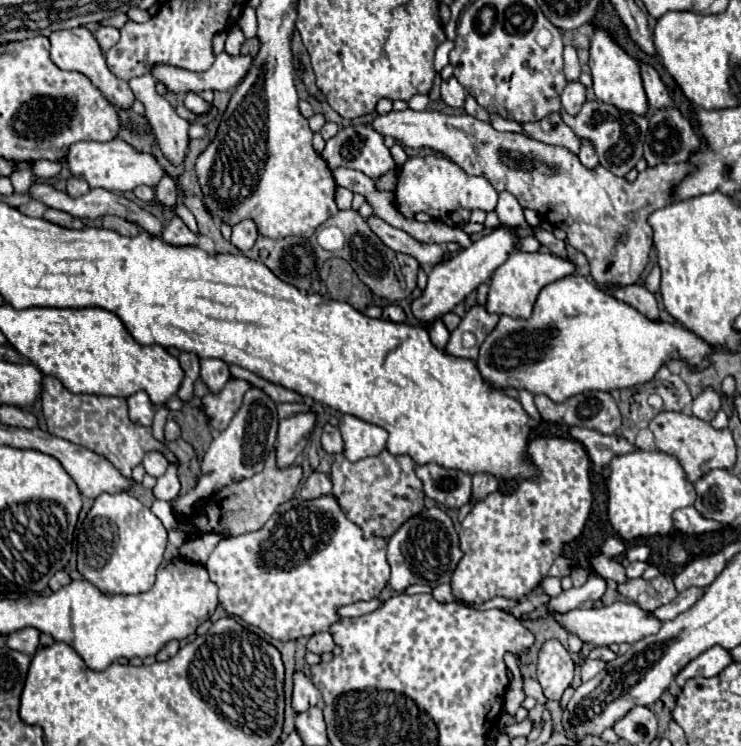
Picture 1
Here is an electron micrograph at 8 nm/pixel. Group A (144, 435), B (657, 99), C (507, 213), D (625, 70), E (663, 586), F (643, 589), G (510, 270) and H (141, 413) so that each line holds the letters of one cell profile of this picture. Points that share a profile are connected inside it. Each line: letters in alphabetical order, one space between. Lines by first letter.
A
B
C
D
E F
G
H

